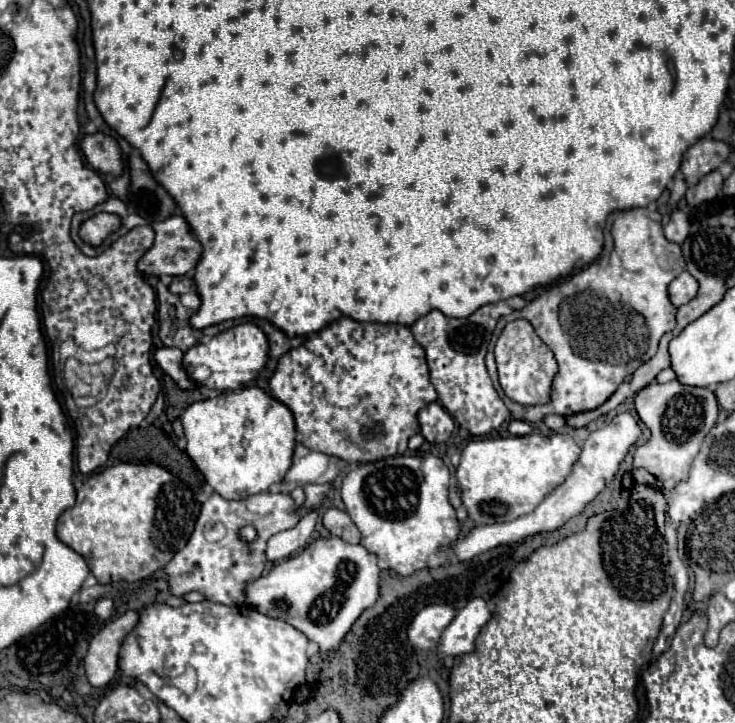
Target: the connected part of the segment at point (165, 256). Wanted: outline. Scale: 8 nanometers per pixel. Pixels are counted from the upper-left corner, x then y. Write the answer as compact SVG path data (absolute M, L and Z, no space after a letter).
M170 216L168 220L154 222L150 226L156 232L156 240L154 240L154 246L142 256L142 260L138 264L138 270L142 274L148 274L148 276L162 276L162 274L168 274L168 276L184 276L184 274L192 272L196 268L196 264L200 262L202 244L190 232L188 222L182 216Z

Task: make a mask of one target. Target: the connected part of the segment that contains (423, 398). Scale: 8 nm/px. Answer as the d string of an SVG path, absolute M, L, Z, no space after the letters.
M342 316L318 334L312 334L302 346L286 352L278 360L278 368L268 384L272 398L292 412L296 432L304 436L302 444L308 450L356 464L404 454L408 438L418 432L418 410L438 398L430 382L424 348L416 342L408 326L364 324L348 316Z

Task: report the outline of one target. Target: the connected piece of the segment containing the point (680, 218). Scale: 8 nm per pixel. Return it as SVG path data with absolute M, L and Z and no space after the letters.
M674 210L668 218L668 224L664 226L664 236L666 240L674 242L674 244L682 244L686 240L690 232L690 222L688 222L688 216L680 210Z

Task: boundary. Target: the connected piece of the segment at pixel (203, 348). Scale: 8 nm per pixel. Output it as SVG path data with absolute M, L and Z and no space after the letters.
M244 322L234 326L232 330L212 338L208 344L196 344L184 354L184 368L188 376L192 376L192 370L196 366L206 366L210 370L210 376L206 378L206 388L218 388L218 390L236 390L250 380L258 376L258 370L262 370L268 362L268 338L252 322Z

